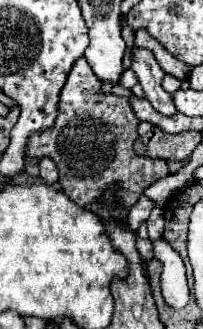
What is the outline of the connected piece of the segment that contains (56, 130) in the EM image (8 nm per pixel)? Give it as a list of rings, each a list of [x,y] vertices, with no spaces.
[[[80,57],[60,93],[60,107],[54,125],[28,137],[26,155],[30,159],[40,159],[44,155],[50,157],[60,171],[58,183],[62,185],[62,191],[80,207],[94,205],[112,183],[118,183],[120,193],[114,217],[126,217],[128,207],[138,201],[140,193],[154,181],[170,175],[170,171],[168,161],[134,153],[134,141],[138,139],[136,127],[140,121],[126,97],[102,93],[100,85],[102,81],[92,73],[88,61]]]

